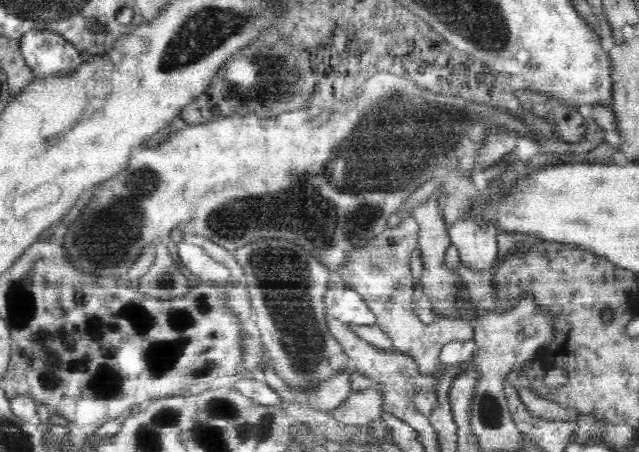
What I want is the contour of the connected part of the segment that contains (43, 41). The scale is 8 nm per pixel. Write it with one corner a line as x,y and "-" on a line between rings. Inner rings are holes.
31,29
19,42
22,56
37,79
73,73
88,57
62,35
51,31

